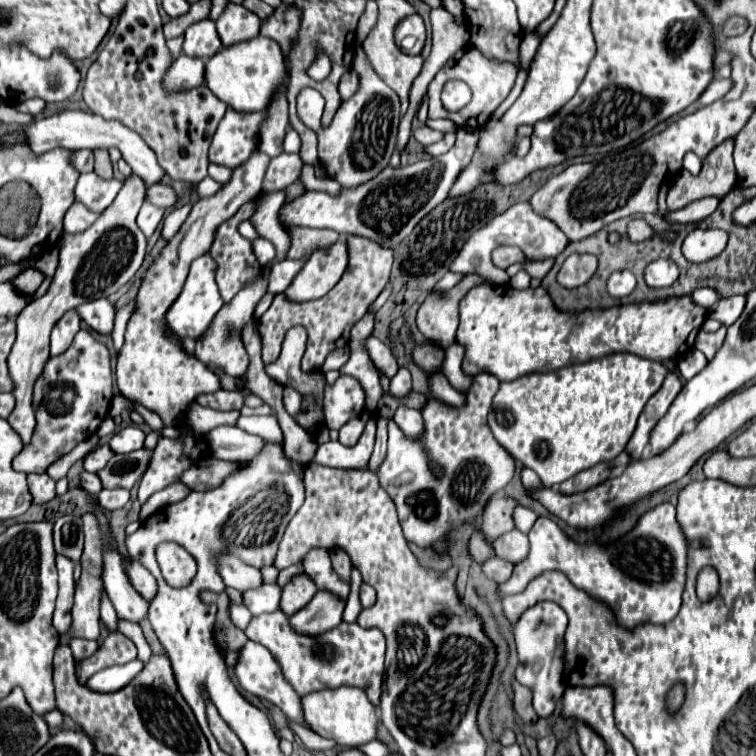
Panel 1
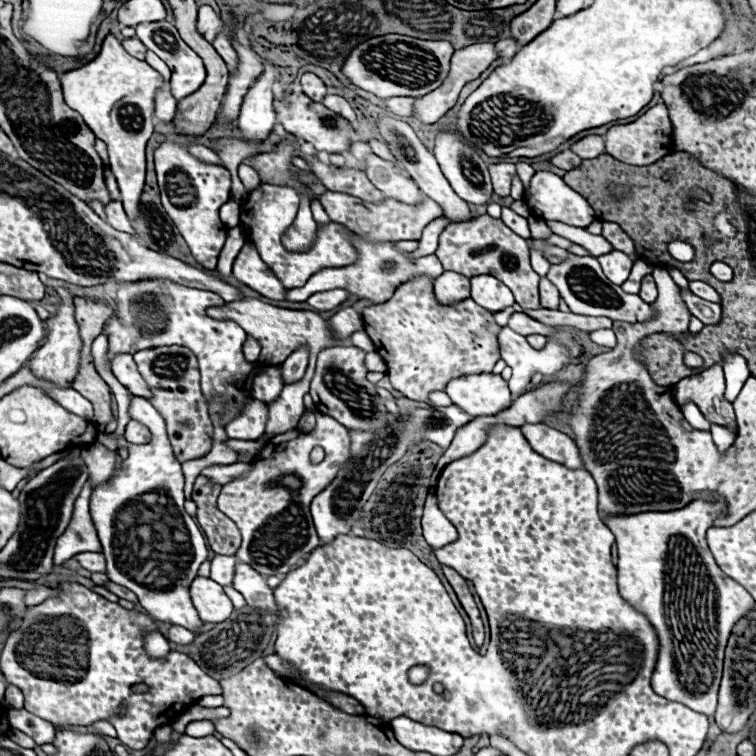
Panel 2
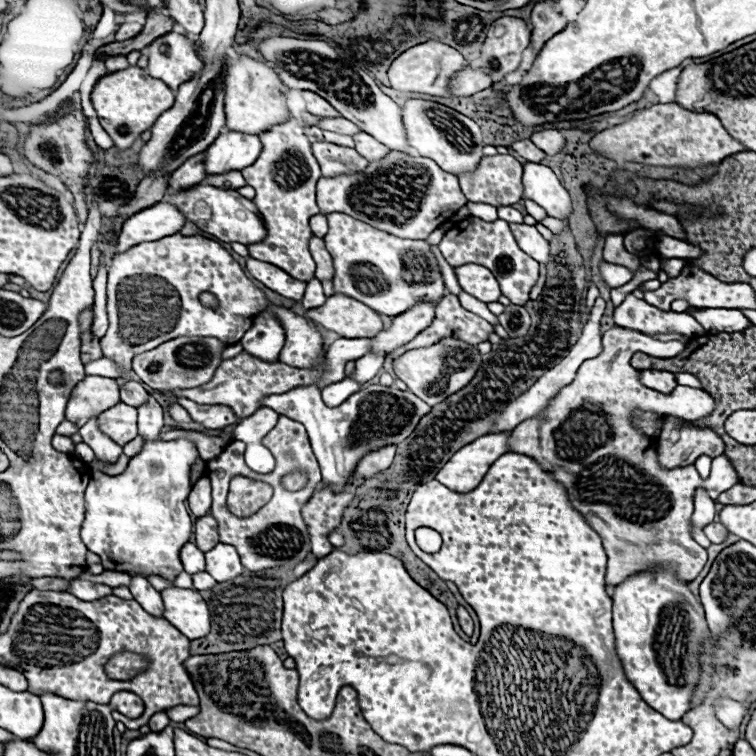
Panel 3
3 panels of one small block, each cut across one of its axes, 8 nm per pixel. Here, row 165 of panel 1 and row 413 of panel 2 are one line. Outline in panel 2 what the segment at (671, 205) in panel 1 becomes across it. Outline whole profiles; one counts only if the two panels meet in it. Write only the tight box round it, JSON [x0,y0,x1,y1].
[672,364,736,430]

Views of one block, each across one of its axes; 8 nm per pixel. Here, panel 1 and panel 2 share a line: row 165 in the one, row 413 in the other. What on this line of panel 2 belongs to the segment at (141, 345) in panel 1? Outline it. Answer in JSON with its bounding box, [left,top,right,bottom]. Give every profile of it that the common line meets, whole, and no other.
[226,400,268,440]

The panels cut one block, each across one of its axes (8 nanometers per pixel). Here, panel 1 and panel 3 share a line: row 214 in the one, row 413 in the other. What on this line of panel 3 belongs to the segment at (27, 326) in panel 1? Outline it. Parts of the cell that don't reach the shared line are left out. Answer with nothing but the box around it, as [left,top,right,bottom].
[98,402,138,446]

